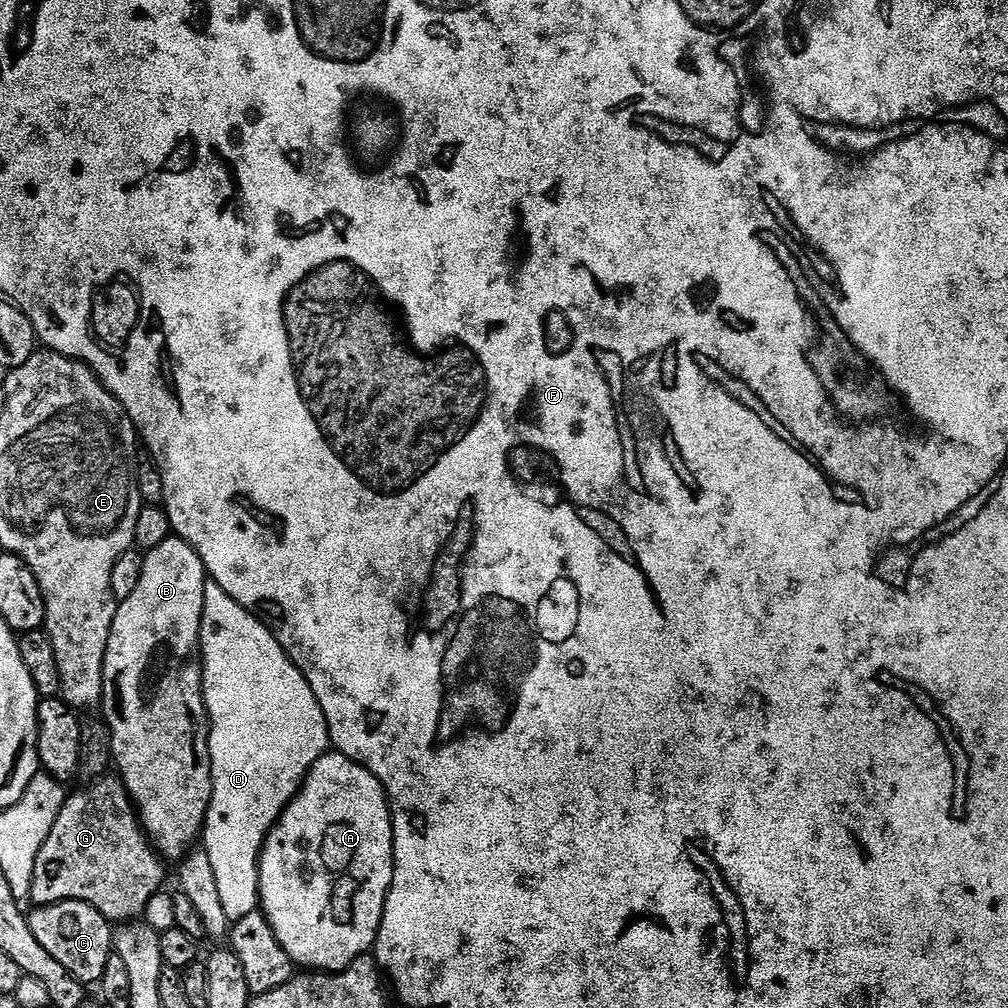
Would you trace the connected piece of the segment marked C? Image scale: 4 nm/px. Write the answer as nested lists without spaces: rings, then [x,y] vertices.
[[[62,900],[59,904],[42,904],[31,909],[27,913],[28,925],[42,950],[54,958],[54,962],[59,962],[75,980],[79,980],[85,986],[95,985],[102,978],[106,968],[106,962],[113,956],[113,925],[94,906],[82,904],[79,900]]]

